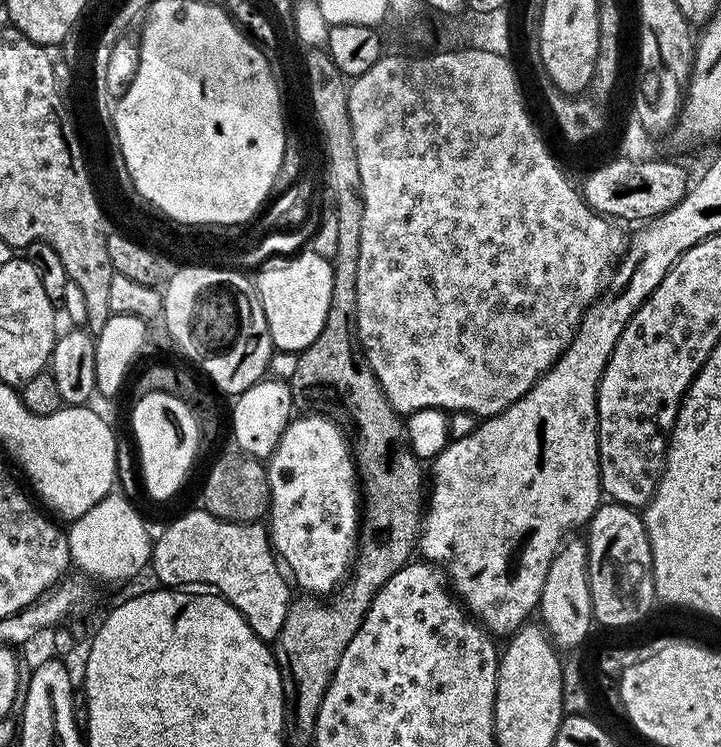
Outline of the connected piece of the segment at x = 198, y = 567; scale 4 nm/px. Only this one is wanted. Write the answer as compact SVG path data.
M203 510L188 512L185 516L178 517L161 536L155 537L150 568L151 571L156 571L157 578L164 586L209 584L212 587L209 589L215 590L243 614L250 630L254 630L254 634L258 634L262 641L275 642L282 630L282 622L286 622L290 607L289 581L272 550L272 541L268 539L268 529L263 523L235 524L229 520L220 520Z

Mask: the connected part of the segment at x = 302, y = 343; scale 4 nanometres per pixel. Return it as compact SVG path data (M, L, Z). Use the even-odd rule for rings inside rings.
M300 250L291 258L269 263L257 272L260 273L254 276L256 297L266 314L273 349L297 354L306 350L322 334L322 322L326 322L326 310L330 310L332 262L314 251Z

